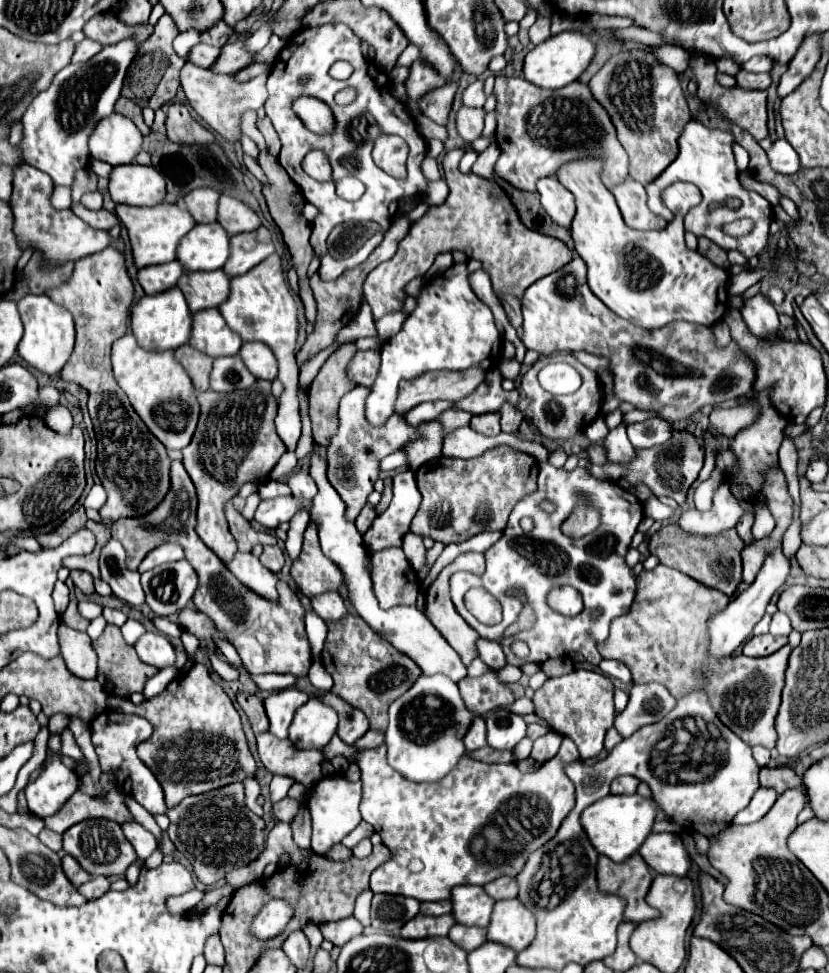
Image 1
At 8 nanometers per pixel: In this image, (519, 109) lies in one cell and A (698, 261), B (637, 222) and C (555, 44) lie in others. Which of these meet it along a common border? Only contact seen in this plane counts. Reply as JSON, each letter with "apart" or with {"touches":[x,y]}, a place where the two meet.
{"A":{"touches":[588,157]},"B":{"touches":[619,184]},"C":{"touches":[548,88]}}

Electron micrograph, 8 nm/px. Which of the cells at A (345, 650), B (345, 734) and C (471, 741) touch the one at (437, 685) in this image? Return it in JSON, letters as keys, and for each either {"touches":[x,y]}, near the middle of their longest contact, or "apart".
{"A":{"touches":[397,698]},"B":"apart","C":{"touches":[465,734]}}

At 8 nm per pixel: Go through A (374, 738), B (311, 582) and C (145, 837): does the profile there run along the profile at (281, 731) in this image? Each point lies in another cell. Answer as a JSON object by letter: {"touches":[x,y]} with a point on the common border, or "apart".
{"A":"apart","B":"apart","C":"apart"}

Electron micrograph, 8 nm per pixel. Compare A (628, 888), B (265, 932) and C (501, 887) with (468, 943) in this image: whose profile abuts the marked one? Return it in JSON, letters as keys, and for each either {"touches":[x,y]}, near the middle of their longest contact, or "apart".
{"A":"apart","B":"apart","C":"apart"}

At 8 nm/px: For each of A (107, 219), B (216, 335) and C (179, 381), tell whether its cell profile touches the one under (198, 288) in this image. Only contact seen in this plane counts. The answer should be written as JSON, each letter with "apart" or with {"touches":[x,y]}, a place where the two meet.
{"A":"apart","B":{"touches":[204,309]},"C":"apart"}

